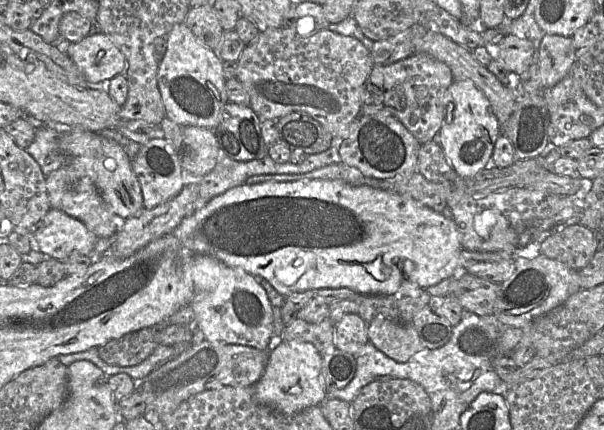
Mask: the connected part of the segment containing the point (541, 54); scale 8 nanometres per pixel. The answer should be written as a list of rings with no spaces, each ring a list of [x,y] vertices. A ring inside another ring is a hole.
[[[545,33],[537,50],[542,90],[570,74],[575,58],[576,49],[571,37]]]

